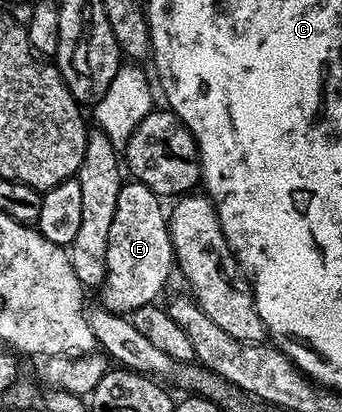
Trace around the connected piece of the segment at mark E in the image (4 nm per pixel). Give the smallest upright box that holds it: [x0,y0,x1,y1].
[100,180,176,316]

